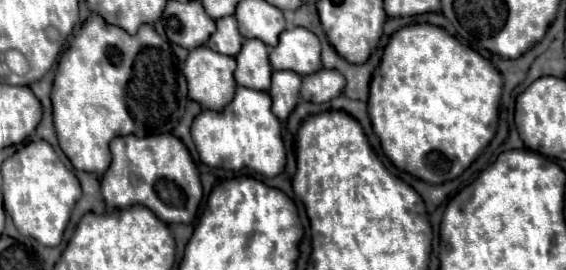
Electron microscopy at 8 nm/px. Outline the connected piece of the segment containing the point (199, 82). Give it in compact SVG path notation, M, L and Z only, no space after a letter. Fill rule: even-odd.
M193 49L183 65L183 75L189 85L189 97L201 105L201 109L221 111L231 103L237 83L233 79L235 59L223 57L213 49Z

